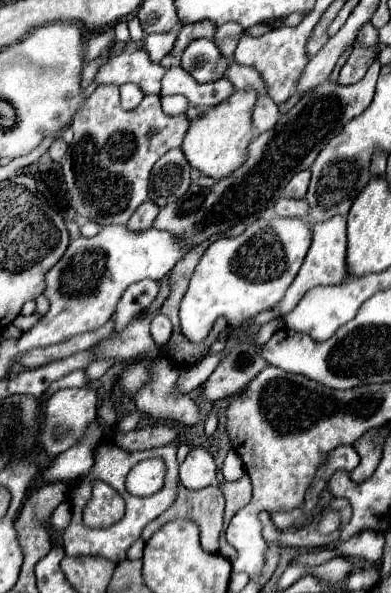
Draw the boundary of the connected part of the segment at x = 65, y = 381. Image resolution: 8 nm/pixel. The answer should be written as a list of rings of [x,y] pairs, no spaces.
[[[80,370],[74,374],[66,374],[66,376],[62,376],[60,380],[52,382],[52,384],[48,386],[48,390],[44,392],[44,398],[48,398],[52,392],[56,392],[56,390],[60,390],[60,388],[68,388],[68,386],[76,386],[76,388],[80,388],[80,386],[86,386],[86,384],[88,384],[88,380],[86,380],[84,371]]]

